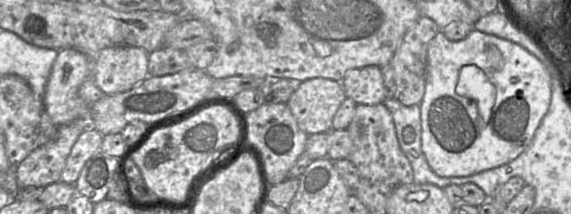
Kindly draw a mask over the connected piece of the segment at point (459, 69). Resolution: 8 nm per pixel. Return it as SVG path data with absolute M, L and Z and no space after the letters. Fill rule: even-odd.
M472 29L460 41L450 41L441 30L429 42L426 63L424 96L419 104L421 117L421 149L431 168L439 177L466 177L509 163L518 157L530 144L551 101L551 74L545 64L520 45Z

